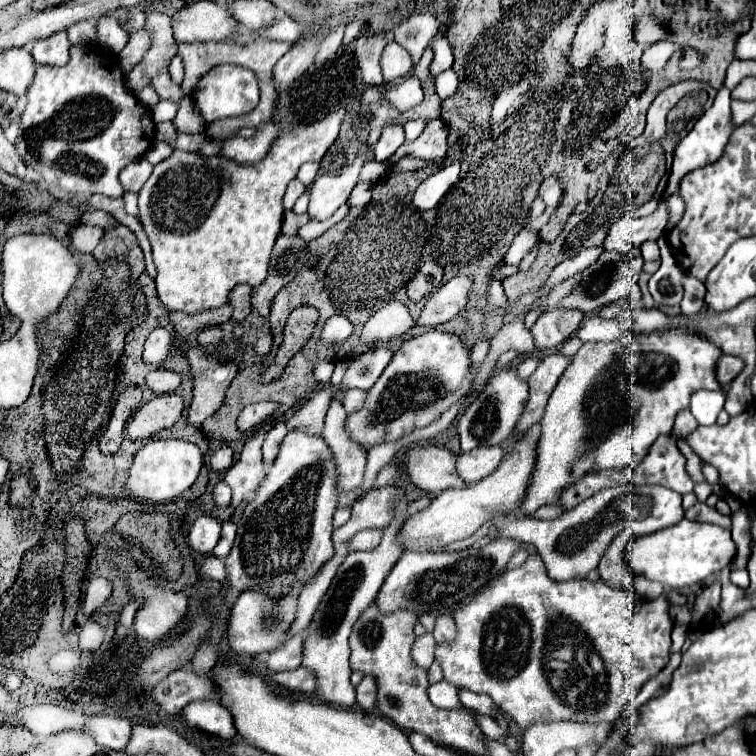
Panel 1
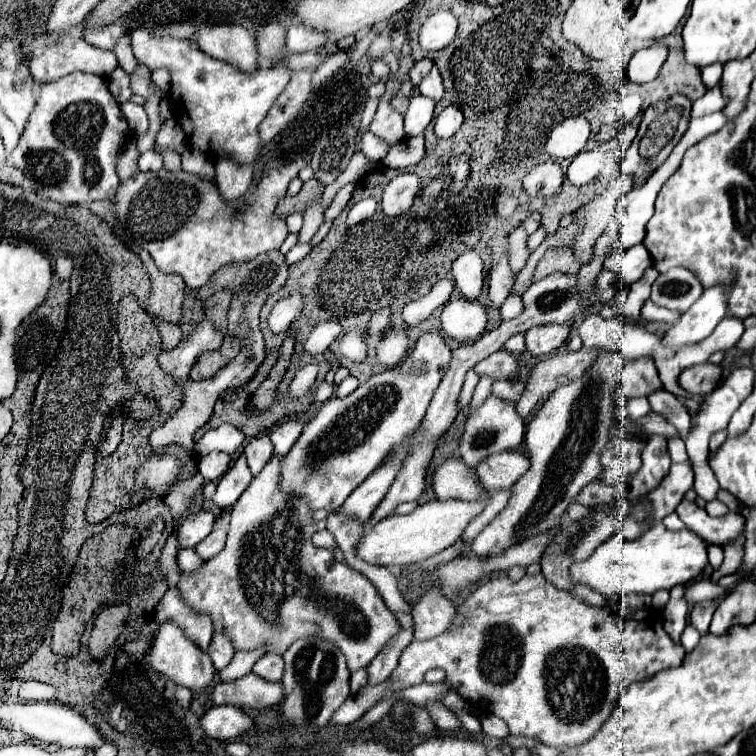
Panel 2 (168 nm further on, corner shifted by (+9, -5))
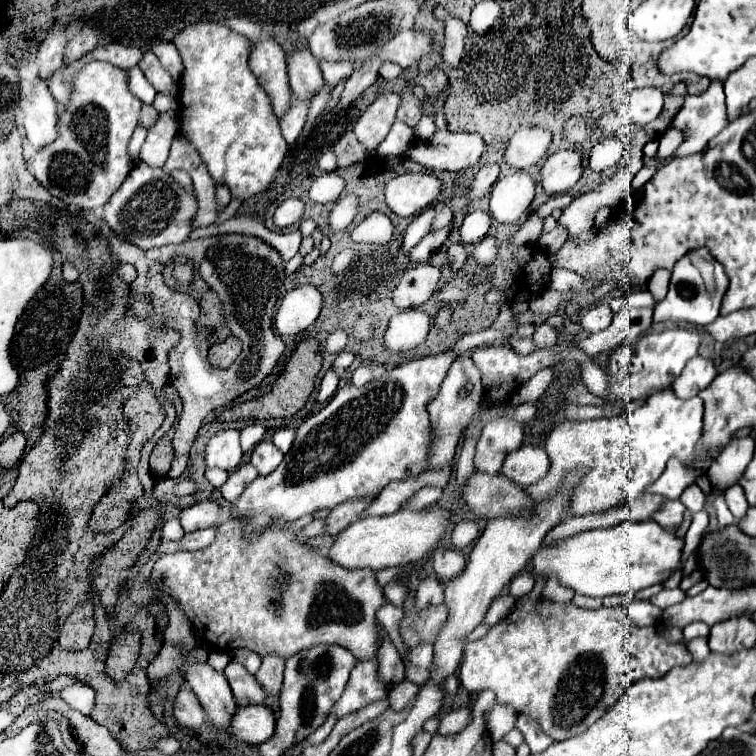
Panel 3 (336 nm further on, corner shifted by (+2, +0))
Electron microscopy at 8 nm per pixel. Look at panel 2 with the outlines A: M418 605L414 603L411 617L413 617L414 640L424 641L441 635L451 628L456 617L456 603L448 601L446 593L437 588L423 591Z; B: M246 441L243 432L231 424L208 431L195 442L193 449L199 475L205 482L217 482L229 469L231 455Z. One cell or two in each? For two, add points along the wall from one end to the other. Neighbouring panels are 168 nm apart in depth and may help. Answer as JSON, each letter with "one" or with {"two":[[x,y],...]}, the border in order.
{"A":"one","B":{"two":[[230,455],[225,451],[214,450],[204,456],[197,457]]}}

